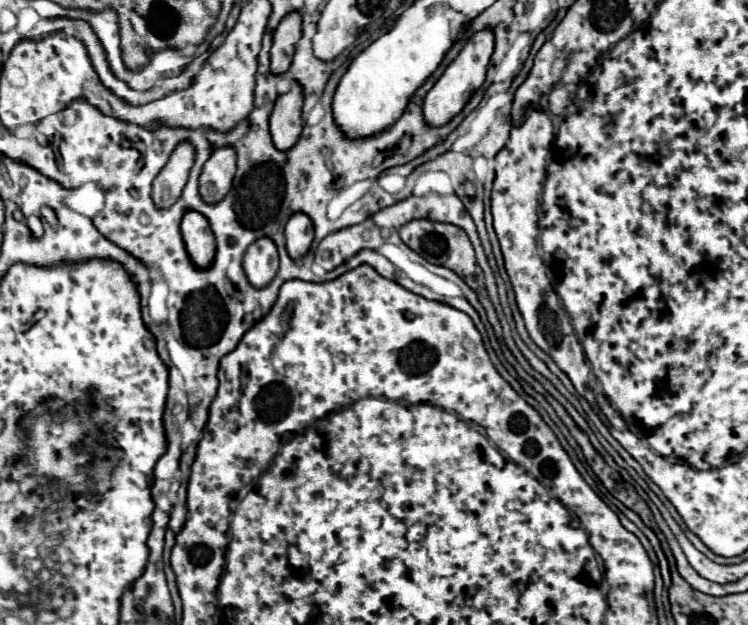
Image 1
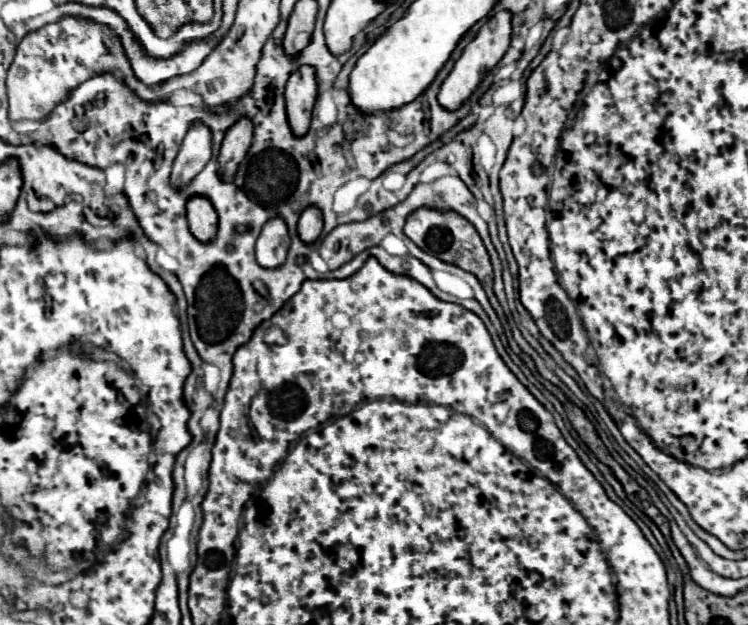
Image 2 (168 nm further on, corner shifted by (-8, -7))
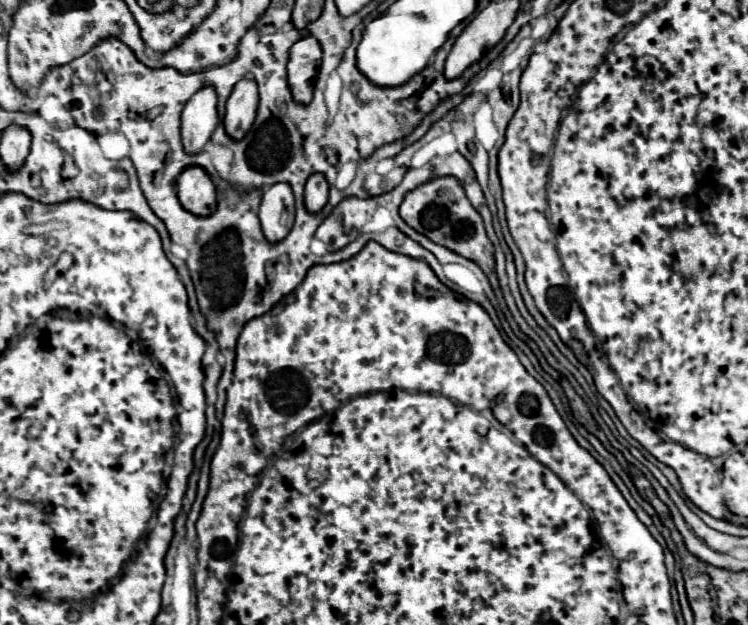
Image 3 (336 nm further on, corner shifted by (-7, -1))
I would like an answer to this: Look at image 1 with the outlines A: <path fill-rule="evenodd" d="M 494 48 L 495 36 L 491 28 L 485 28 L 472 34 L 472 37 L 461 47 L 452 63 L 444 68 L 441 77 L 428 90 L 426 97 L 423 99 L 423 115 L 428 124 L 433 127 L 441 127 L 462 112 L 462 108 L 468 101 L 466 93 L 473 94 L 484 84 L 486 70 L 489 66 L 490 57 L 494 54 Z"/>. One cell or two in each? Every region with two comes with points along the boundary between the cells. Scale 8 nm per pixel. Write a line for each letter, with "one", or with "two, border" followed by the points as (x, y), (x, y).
A: one

